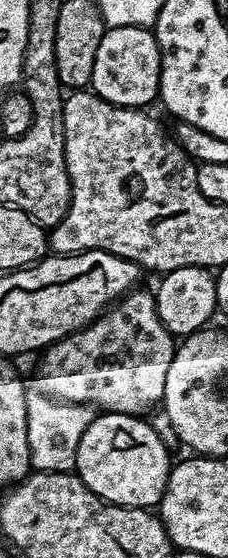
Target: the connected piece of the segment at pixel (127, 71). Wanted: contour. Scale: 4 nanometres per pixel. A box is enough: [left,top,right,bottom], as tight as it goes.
[91,26,161,109]

